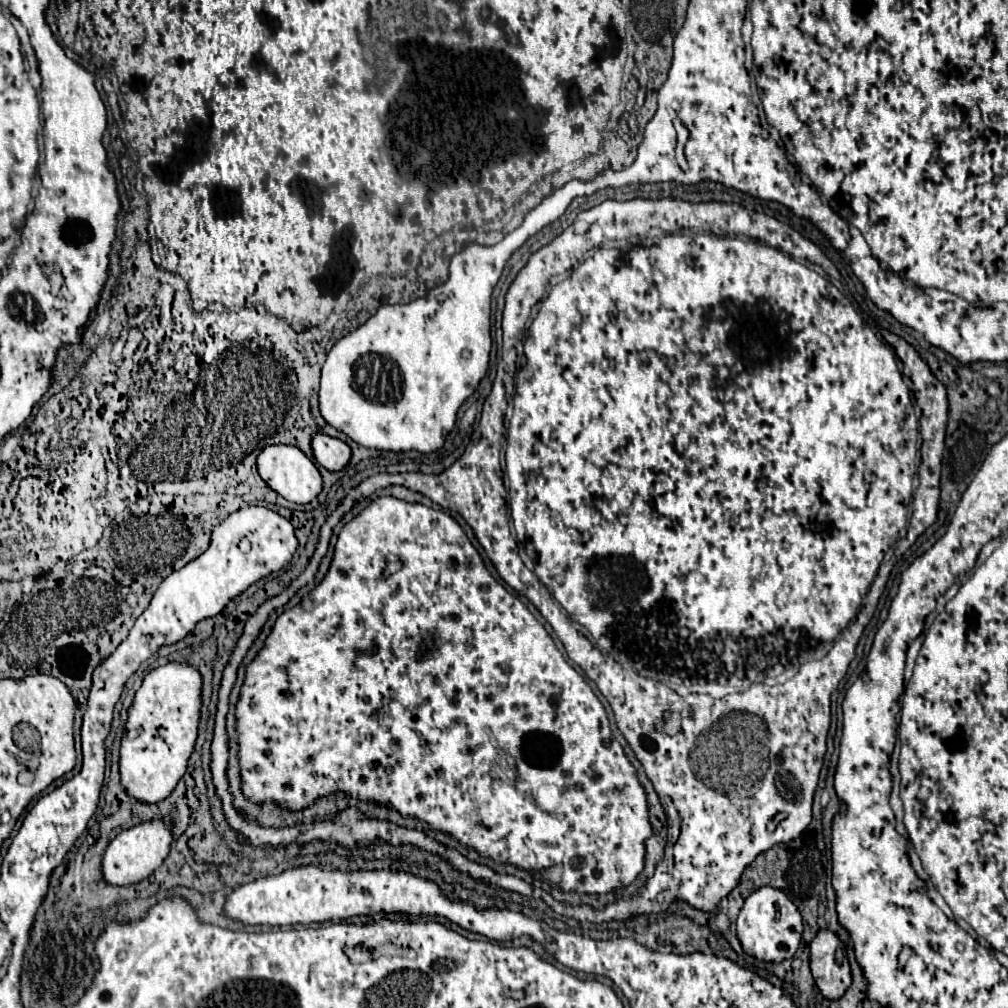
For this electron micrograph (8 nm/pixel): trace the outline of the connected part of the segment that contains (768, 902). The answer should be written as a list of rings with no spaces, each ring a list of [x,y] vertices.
[[[761,886],[753,894],[749,894],[737,916],[737,936],[743,950],[763,962],[781,962],[793,958],[801,944],[801,932],[801,912],[783,890],[777,890],[773,886]]]

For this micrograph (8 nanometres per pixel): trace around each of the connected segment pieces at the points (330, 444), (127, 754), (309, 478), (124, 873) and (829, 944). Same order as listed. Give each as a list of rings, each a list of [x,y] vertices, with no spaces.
[[[317,434],[311,442],[313,446],[313,452],[315,452],[315,458],[321,466],[325,466],[327,470],[331,472],[339,472],[343,470],[349,460],[351,460],[351,448],[337,440],[337,438],[331,438],[331,436],[325,436],[325,434]]]
[[[169,662],[145,676],[129,710],[119,758],[121,784],[133,798],[161,802],[185,774],[199,730],[201,688],[201,672],[187,662]]]
[[[281,444],[267,446],[257,458],[257,468],[259,468],[261,478],[267,482],[267,486],[273,488],[277,494],[281,494],[289,502],[309,504],[323,490],[323,478],[317,466],[297,446],[281,446]]]
[[[153,818],[147,822],[141,822],[137,826],[131,826],[123,832],[119,832],[107,846],[105,858],[103,858],[103,876],[113,886],[127,886],[145,880],[151,876],[167,858],[169,848],[173,842],[171,822],[167,818]]]
[[[819,930],[811,948],[811,972],[821,994],[837,1000],[851,986],[851,968],[843,942],[831,930]]]

